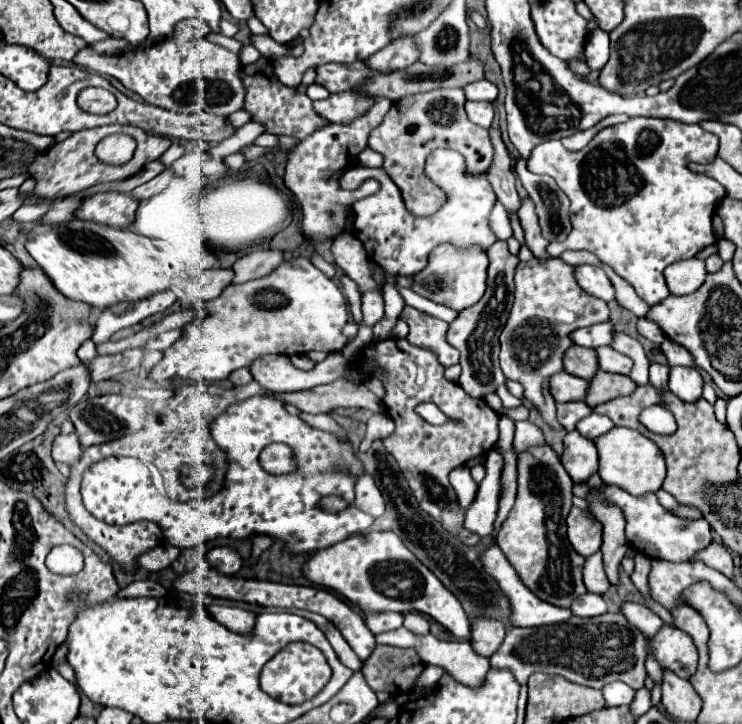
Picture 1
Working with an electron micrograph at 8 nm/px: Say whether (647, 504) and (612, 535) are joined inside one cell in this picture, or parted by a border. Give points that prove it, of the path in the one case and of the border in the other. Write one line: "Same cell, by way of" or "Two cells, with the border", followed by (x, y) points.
Two cells, with the border (601, 490), (600, 495), (602, 495), (602, 499), (607, 504), (620, 508), (623, 513), (624, 521), (626, 522), (624, 537), (628, 547)

